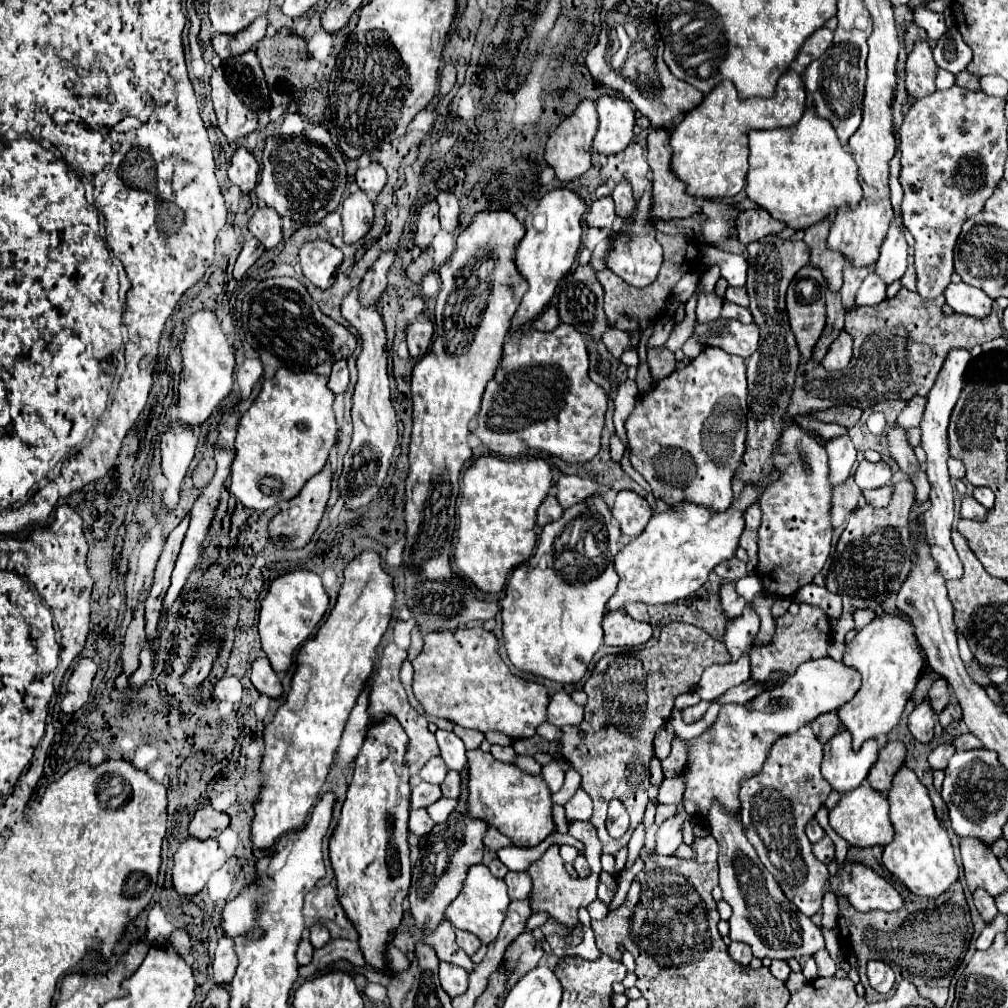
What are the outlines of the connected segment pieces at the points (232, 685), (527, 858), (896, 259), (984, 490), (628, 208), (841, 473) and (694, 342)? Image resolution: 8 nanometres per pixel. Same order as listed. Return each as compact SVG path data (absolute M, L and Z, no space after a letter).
M222 677L216 685L214 685L214 697L218 701L240 701L242 697L242 685L236 677Z
M554 831L546 841L542 841L540 845L536 847L504 847L498 851L498 859L510 869L510 871L528 871L528 867L532 863L536 863L544 851L550 847L550 845L562 845L564 839Z
M894 219L890 225L890 231L880 247L880 257L876 261L876 275L886 281L886 285L898 281L906 271L906 257L908 257L908 245L900 233L900 219Z
M974 487L974 499L988 509L994 507L994 491L990 487Z
M620 181L614 191L612 191L612 199L616 203L616 215L618 217L628 217L630 213L634 213L636 201L632 197L632 185L628 181Z
M840 435L840 437L828 439L826 451L830 457L830 481L832 485L840 485L846 481L856 461L856 447L848 435Z
M692 335L692 337L684 343L684 347L682 347L682 349L684 349L684 355L686 355L688 359L694 359L694 357L702 351L702 343Z

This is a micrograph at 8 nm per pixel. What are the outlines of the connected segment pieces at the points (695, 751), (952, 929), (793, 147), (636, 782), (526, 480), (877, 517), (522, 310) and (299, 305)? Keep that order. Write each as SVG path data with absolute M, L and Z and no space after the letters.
M824 657L824 659L814 659L814 661L802 663L798 667L798 671L780 689L760 693L752 703L752 711L750 711L750 705L726 705L726 707L722 707L716 723L710 729L706 729L700 737L694 737L688 741L688 745L690 745L690 759L688 759L690 771L686 773L684 797L694 799L694 803L698 805L698 819L702 819L702 821L706 819L712 799L722 801L726 811L740 809L740 801L738 801L740 781L758 773L758 769L762 767L762 761L766 759L770 745L780 735L794 733L798 727L810 723L820 713L834 711L840 705L848 703L854 697L854 693L858 691L858 687L860 687L860 673L856 669L844 665L842 661L834 661L832 657Z
M956 881L942 897L930 899L930 897L916 897L916 895L904 895L904 907L886 913L886 911L868 911L860 913L856 911L844 897L838 899L838 941L840 951L844 959L858 969L860 983L866 989L866 1001L874 1003L880 1001L880 995L872 997L868 979L866 979L866 963L870 959L888 961L894 971L898 973L898 979L910 977L918 987L948 987L956 969L960 967L970 939L972 939L972 921L970 921L970 909L962 891L960 881Z
M808 105L802 119L792 127L750 131L750 169L748 169L746 193L748 199L752 199L758 207L764 207L766 211L772 213L774 219L784 221L792 229L806 229L816 221L834 217L838 207L842 205L854 207L862 197L862 189L858 185L858 167L854 163L854 157L846 147L840 145L840 139L832 123L820 117L814 105Z
M674 621L662 629L660 639L654 647L602 657L594 665L594 671L588 677L588 681L584 683L584 691L588 695L586 715L578 727L562 727L562 757L572 765L572 769L576 769L582 775L580 787L594 801L594 815L590 821L596 829L606 827L606 811L612 799L620 799L626 805L630 815L630 829L626 831L624 837L618 839L620 847L628 843L632 831L642 821L644 809L648 805L648 793L646 793L650 785L648 761L652 757L652 741L656 731L670 719L674 699L680 693L694 691L704 669L710 667L712 663L726 663L726 645L722 645L722 641L714 641L708 633L704 633L702 629L690 623Z
M478 457L464 473L462 501L458 507L458 541L454 565L482 593L500 593L508 573L528 561L536 547L536 511L552 487L550 465L536 457L518 461Z
M900 481L894 485L894 493L888 507L874 509L870 505L854 509L848 517L848 525L840 535L830 573L826 577L826 587L840 595L844 601L844 613L834 623L832 639L844 643L844 635L854 629L852 611L874 607L878 609L892 593L896 593L912 567L912 543L908 513L914 503L914 485L910 481Z
M558 187L548 191L540 201L538 207L528 213L524 225L526 225L526 235L518 245L516 251L516 265L518 271L528 279L528 291L514 315L512 325L522 325L526 321L532 321L538 317L538 313L548 305L552 299L558 281L570 271L572 263L576 261L580 243L582 243L582 217L586 213L586 203L584 199L566 187Z
M292 277L266 279L242 301L242 331L256 349L264 365L264 377L274 377L276 369L286 367L294 373L310 371L330 375L336 361L346 359L356 349L356 337L340 323L320 311L308 289Z

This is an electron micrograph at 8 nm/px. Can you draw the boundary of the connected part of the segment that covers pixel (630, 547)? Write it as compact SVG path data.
M770 471L768 477L762 477L754 487L746 487L742 497L732 503L732 507L724 513L710 515L708 509L682 503L674 505L668 513L656 513L646 529L630 539L628 545L620 549L614 557L614 569L620 577L616 593L606 605L606 611L624 609L628 603L644 603L644 605L664 605L674 603L678 599L686 599L690 593L706 583L710 569L718 563L734 557L738 547L738 537L744 529L744 509L756 501L762 493L766 479L776 479L778 473Z

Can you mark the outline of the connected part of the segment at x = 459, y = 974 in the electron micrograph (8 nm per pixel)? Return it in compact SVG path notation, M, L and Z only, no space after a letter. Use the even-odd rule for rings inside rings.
M440 963L440 983L442 983L442 989L454 999L466 991L468 973L466 973L466 969L462 969L458 965Z

